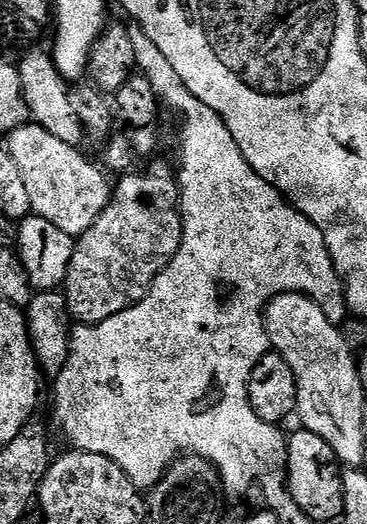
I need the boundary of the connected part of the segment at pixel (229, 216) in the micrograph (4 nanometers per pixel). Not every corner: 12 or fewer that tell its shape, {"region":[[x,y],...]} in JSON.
{"region":[[144,31],[181,124],[179,250],[78,323],[61,412],[148,490],[186,450],[241,496],[265,306],[346,319],[321,227]]}

